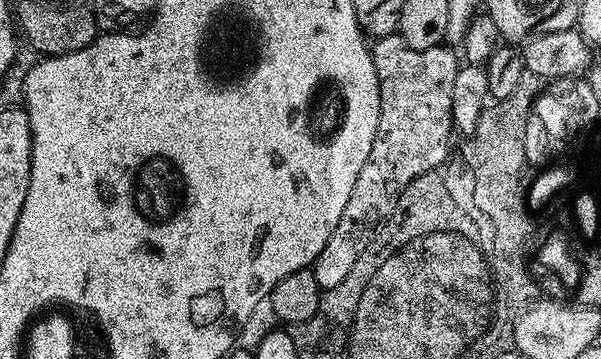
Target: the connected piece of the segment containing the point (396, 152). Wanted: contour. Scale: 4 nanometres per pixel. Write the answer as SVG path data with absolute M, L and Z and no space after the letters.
M399 33L375 39L370 49L380 89L378 132L374 132L370 156L366 156L358 180L354 180L350 200L346 200L346 208L342 208L338 228L334 228L330 240L326 240L326 248L318 252L311 264L312 275L321 291L346 280L350 268L354 268L354 260L367 248L374 228L396 209L404 189L413 179L448 161L448 141L454 138L450 92L454 88L454 76L458 76L462 65L457 51L447 44L425 50L410 48Z

